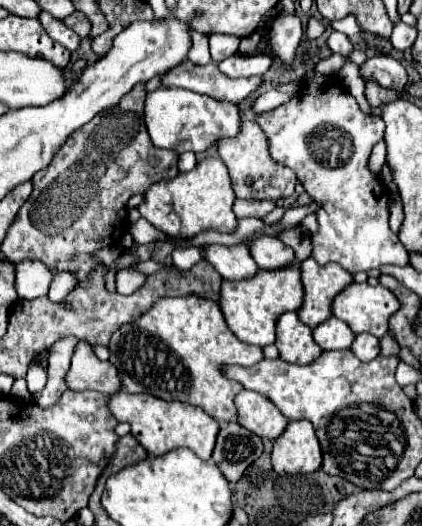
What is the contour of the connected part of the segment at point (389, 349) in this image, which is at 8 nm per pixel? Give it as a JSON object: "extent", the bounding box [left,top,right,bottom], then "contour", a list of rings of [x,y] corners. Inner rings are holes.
{"extent":[380,334,399,356],"contour":[[[389,334],[380,338],[380,356],[397,355],[399,350],[399,344]]]}

